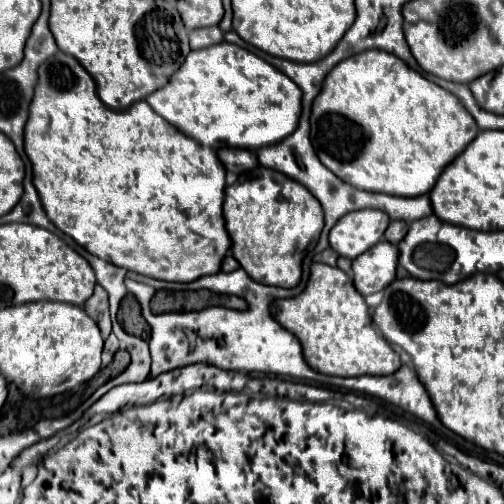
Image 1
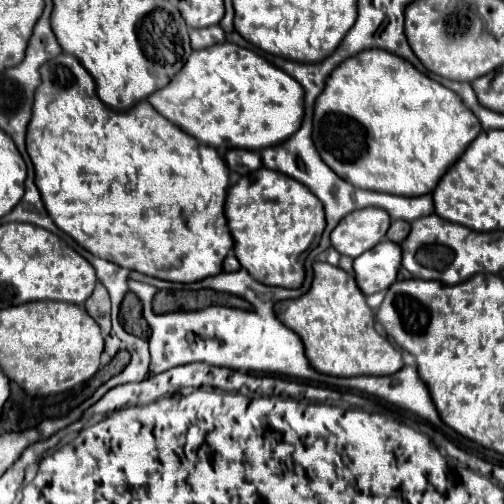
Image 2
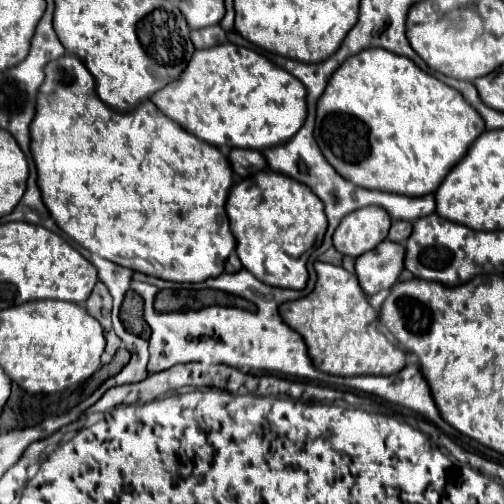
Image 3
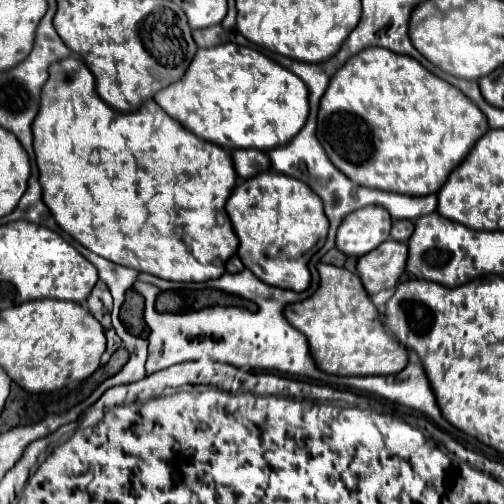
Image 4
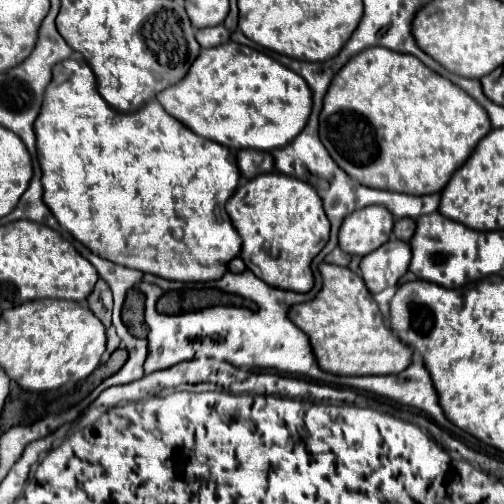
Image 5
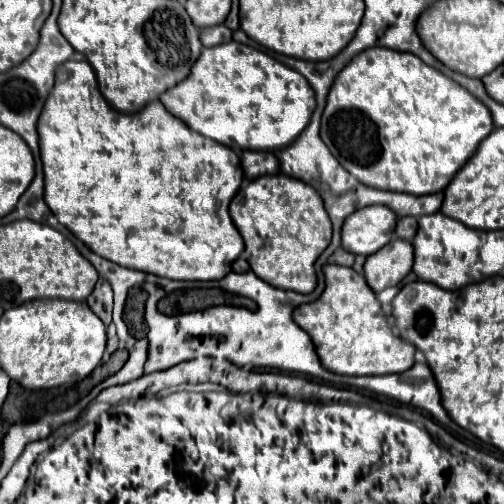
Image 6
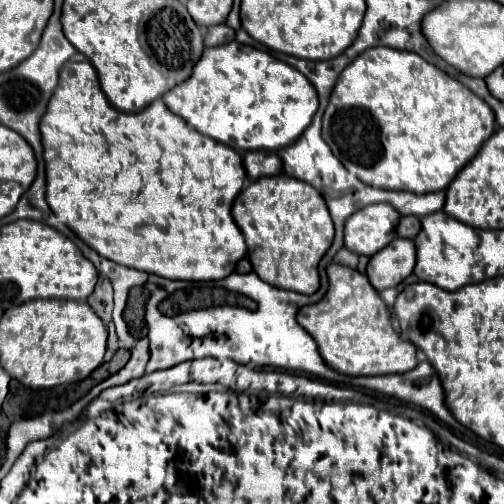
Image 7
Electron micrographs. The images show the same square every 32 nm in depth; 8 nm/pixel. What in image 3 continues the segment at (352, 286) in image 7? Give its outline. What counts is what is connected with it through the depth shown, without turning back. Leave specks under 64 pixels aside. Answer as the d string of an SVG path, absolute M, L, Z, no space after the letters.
M316 262L314 266L318 274L314 290L304 298L280 306L282 320L304 338L314 368L336 376L390 376L400 372L406 364L404 352L378 330L378 314L368 304L358 278L342 266L324 262Z

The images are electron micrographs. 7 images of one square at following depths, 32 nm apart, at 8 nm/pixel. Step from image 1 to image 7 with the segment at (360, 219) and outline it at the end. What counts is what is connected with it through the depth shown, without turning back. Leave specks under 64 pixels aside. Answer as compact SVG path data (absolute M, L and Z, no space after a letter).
M372 204L354 212L344 226L344 246L350 252L372 256L394 236L400 214L390 204Z

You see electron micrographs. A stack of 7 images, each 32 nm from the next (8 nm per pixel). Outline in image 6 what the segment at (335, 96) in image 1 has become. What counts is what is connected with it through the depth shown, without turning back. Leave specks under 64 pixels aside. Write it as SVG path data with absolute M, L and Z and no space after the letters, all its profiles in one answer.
M368 48L364 52L360 52L358 56L354 56L344 70L336 76L330 94L326 98L326 108L322 112L322 124L320 124L320 138L322 142L330 148L332 156L340 162L340 166L350 172L356 180L360 180L366 186L372 188L380 188L380 190L394 190L394 192L406 192L406 194L434 194L434 192L442 192L448 182L452 180L452 176L466 164L466 160L476 152L478 144L494 130L492 124L492 116L488 112L488 108L478 102L476 98L472 98L472 94L464 88L460 88L460 84L456 84L454 80L446 78L444 74L440 74L438 70L426 66L418 56L414 54L406 54L406 52L396 52L396 50L388 50L388 48Z

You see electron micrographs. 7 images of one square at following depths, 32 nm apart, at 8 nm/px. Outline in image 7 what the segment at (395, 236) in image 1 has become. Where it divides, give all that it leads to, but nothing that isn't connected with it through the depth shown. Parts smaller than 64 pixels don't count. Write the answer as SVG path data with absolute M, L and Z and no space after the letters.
M402 216L396 228L396 234L400 238L408 238L412 240L416 236L416 232L420 232L420 220L416 216Z

